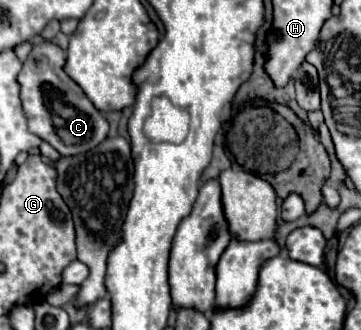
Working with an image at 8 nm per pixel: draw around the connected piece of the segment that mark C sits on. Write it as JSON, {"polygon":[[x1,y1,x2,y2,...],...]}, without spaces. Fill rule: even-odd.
{"polygon":[[52,42,36,44,22,64,18,82,24,114,28,118,28,130,48,142,62,156,74,156,96,148,108,136,110,124,86,98,82,88,70,76,66,76,64,62,66,52,60,46]]}

